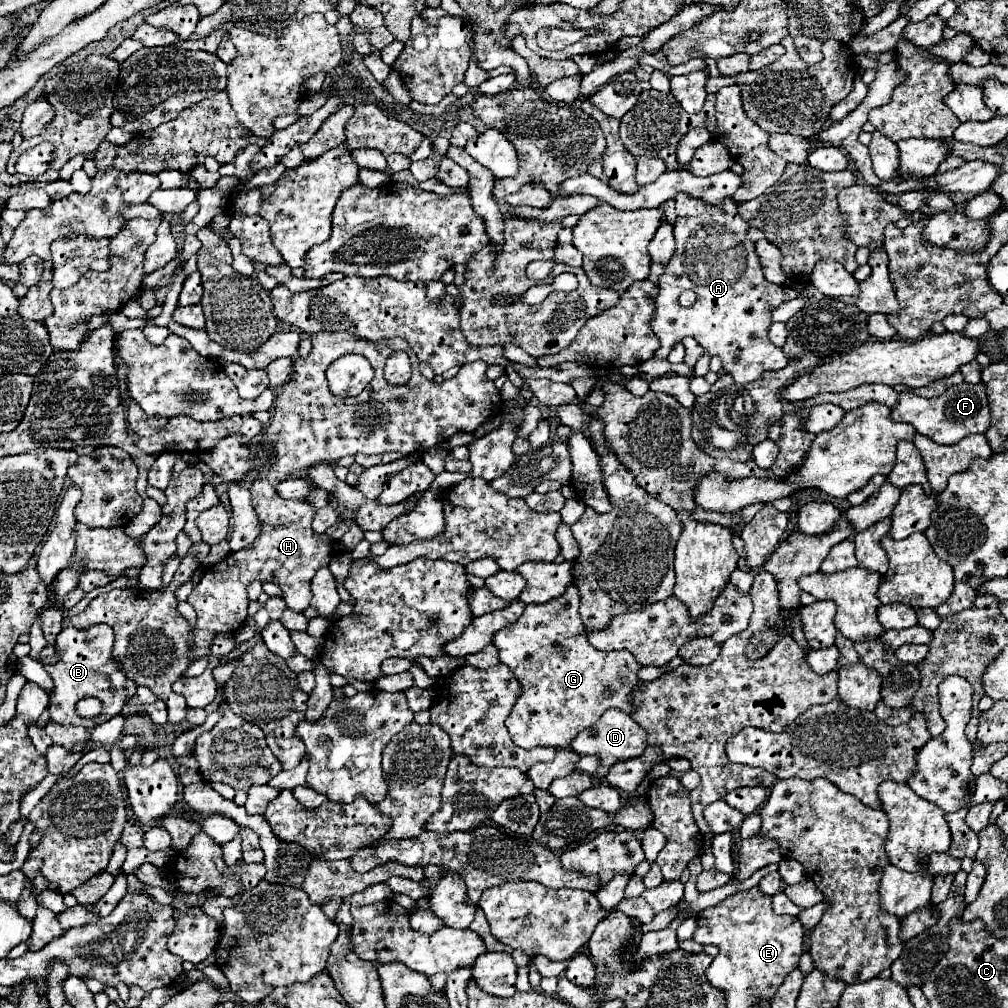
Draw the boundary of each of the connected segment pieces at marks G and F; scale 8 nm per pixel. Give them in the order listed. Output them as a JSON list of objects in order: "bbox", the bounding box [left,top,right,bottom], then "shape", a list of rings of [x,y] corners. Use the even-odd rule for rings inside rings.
[{"bbox":[491,584,641,748],"shape":[[[571,584],[559,598],[553,598],[545,604],[527,604],[525,612],[517,618],[517,622],[507,624],[505,628],[493,634],[491,644],[497,648],[499,660],[511,668],[515,680],[521,686],[521,694],[505,722],[513,742],[521,748],[537,748],[537,746],[569,748],[571,740],[579,734],[579,730],[593,726],[603,716],[605,710],[619,708],[629,714],[633,710],[633,704],[629,702],[629,692],[633,692],[633,688],[639,684],[637,672],[641,666],[627,650],[601,652],[589,646],[587,634],[579,618],[577,592],[579,592],[577,586]]]},{"bbox":[891,382,989,444],"shape":[[[961,382],[957,386],[949,386],[937,398],[921,398],[913,392],[901,392],[899,402],[891,408],[893,422],[907,422],[919,434],[931,438],[937,444],[955,444],[969,434],[983,434],[989,428],[989,406],[983,384],[967,384]]]}]

